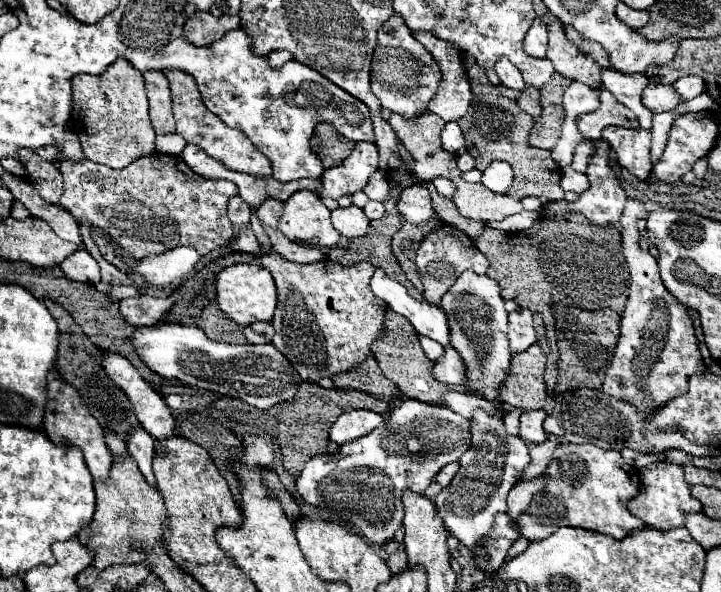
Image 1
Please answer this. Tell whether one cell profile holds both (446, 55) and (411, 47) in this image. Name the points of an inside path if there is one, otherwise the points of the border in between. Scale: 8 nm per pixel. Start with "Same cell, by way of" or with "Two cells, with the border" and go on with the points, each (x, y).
Two cells, with the border (414, 31), (415, 38), (418, 38), (419, 42), (433, 54), (441, 69), (442, 84), (439, 86), (436, 94)

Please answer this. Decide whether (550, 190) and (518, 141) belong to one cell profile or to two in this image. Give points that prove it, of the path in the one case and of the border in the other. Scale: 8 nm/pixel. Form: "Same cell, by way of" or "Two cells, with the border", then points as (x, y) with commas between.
Same cell, by way of (527, 165)

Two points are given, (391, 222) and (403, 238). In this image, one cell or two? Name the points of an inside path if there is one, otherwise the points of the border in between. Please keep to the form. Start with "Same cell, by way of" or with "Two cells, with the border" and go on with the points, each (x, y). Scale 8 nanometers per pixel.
Two cells, with the border (404, 223), (392, 235), (392, 251), (411, 284), (422, 293)

